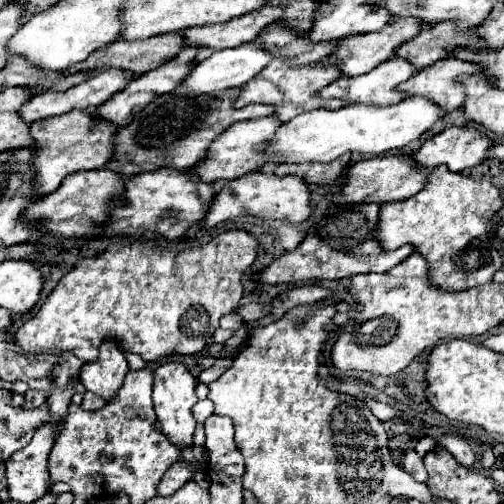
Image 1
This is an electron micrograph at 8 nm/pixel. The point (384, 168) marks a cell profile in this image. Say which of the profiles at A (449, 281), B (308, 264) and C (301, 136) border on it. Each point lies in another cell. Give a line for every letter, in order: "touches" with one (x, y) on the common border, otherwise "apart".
A: touches (411, 195)
B: touches (359, 202)
C: touches (375, 155)

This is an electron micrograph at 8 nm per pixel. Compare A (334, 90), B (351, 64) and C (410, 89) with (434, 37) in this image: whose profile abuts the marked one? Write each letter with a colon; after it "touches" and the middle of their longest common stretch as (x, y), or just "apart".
A: touches (408, 60)
B: touches (411, 39)
C: touches (434, 62)

